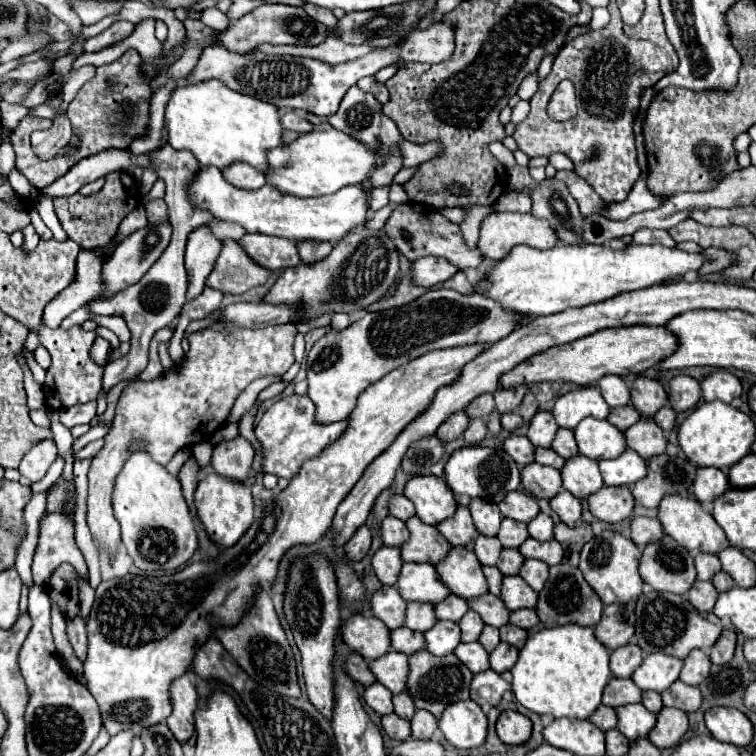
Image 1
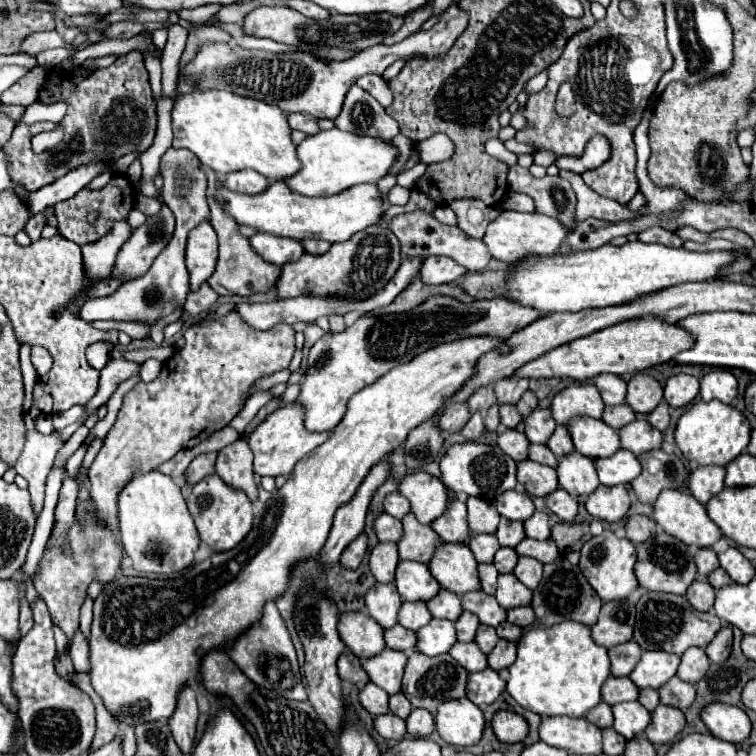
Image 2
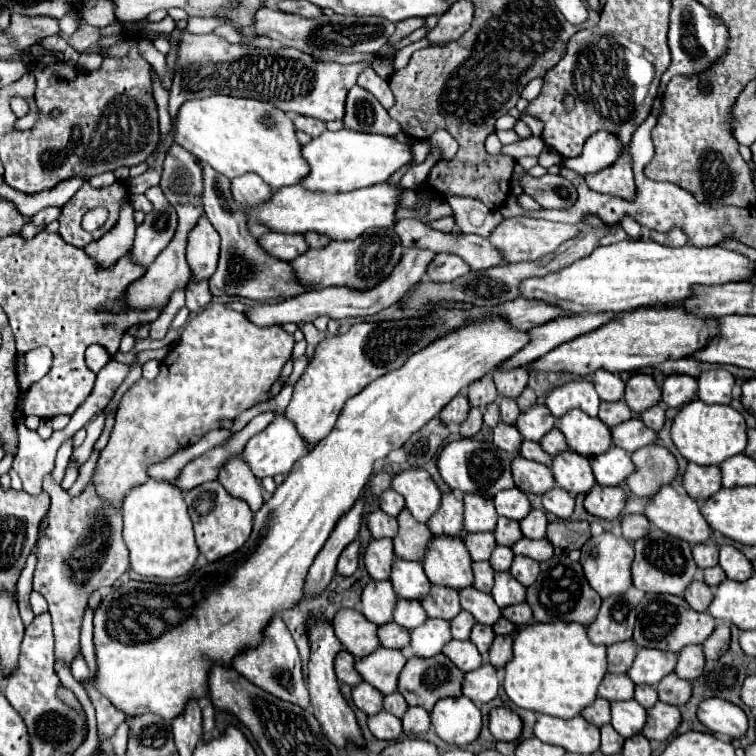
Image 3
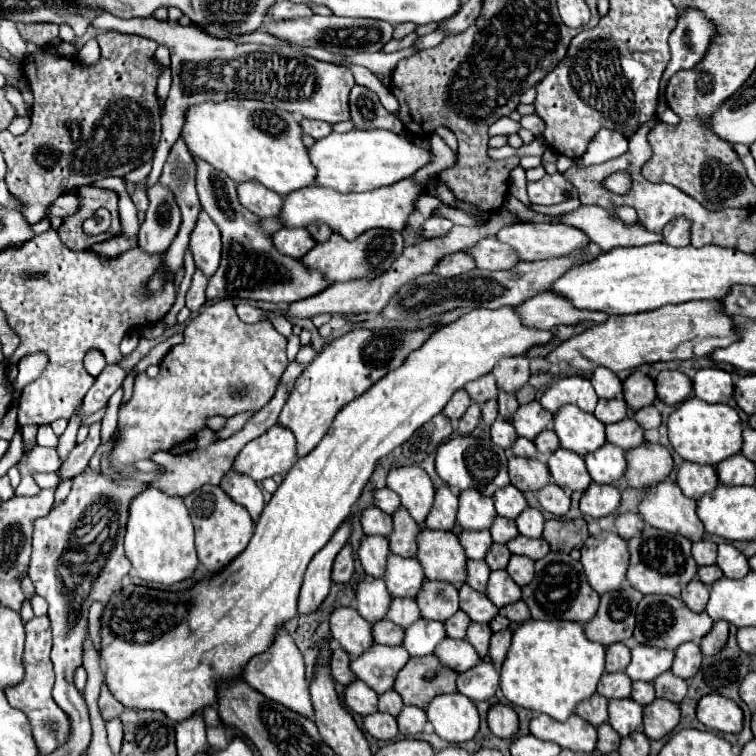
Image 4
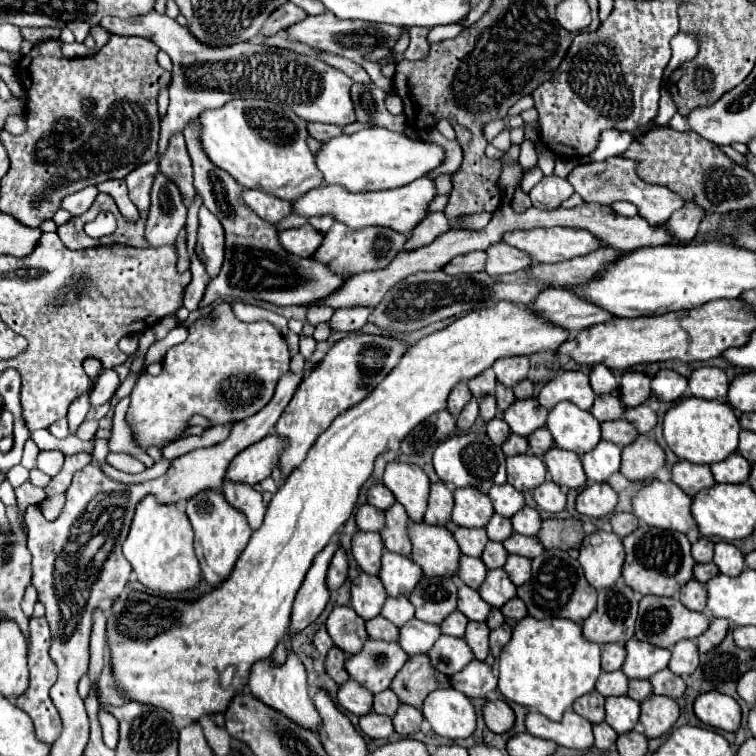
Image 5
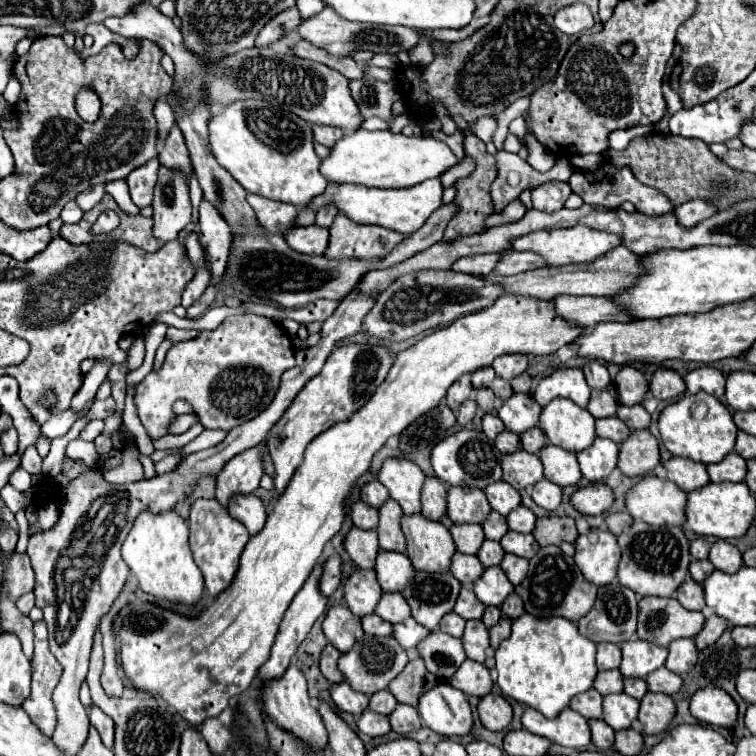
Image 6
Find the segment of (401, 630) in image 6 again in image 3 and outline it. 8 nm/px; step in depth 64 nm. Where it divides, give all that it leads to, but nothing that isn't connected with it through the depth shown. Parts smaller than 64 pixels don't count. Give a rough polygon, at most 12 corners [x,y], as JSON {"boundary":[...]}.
{"boundary":[[428,618],[410,630],[414,656],[430,658],[452,640],[446,620]]}

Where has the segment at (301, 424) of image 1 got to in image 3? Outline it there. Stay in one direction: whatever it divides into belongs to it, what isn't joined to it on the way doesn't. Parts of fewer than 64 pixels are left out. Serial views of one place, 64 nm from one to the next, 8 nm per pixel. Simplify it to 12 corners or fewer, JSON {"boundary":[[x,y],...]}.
{"boundary":[[276,414],[248,440],[244,462],[256,478],[288,474],[308,454],[296,426]]}

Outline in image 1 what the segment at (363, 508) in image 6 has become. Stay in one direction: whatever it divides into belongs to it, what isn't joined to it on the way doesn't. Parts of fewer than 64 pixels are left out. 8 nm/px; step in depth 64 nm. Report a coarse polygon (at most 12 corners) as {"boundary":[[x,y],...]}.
{"boundary":[[394,516],[382,520],[382,542],[402,546],[406,524]]}

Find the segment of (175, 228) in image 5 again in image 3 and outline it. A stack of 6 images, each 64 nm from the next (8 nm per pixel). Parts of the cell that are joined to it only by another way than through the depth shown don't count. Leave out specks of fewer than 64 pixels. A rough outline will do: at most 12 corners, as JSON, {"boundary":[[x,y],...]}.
{"boundary":[[160,186],[146,190],[154,210],[136,230],[130,250],[140,266],[170,244],[176,210]]}

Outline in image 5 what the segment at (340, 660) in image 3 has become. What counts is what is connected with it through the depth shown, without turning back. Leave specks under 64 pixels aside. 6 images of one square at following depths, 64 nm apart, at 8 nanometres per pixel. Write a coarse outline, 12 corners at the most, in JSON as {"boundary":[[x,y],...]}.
{"boundary":[[336,646],[328,650],[326,674],[342,684],[348,680],[344,652]]}

